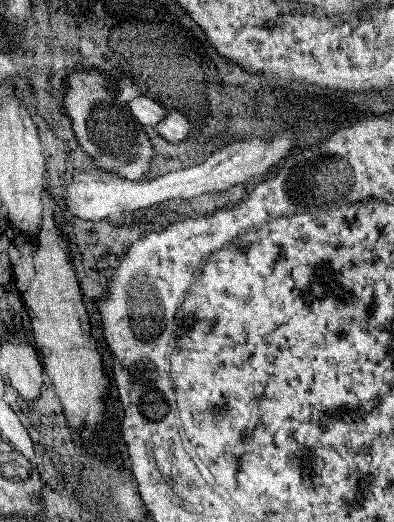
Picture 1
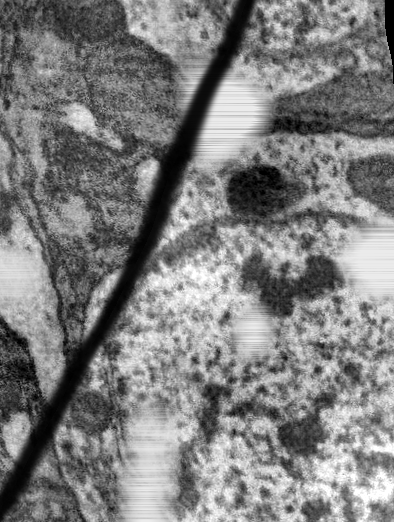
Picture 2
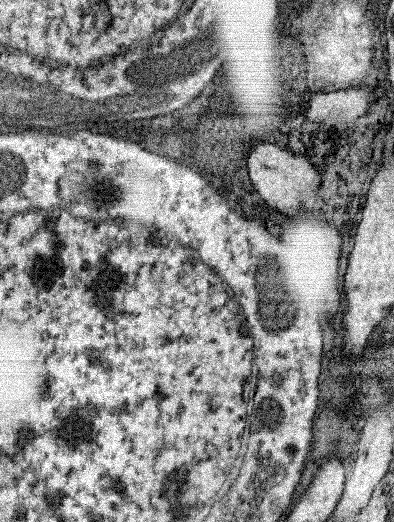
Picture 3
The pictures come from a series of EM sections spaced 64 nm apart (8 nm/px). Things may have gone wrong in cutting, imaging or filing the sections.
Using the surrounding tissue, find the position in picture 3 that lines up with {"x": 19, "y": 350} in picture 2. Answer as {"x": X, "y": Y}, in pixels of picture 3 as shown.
{"x": 382, "y": 331}

